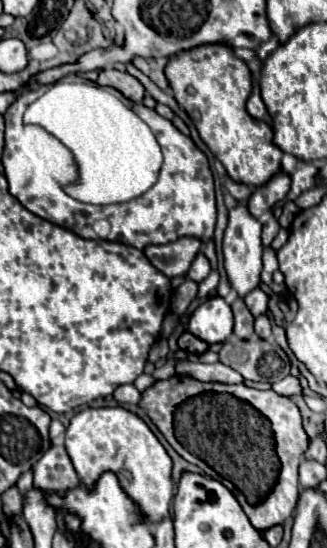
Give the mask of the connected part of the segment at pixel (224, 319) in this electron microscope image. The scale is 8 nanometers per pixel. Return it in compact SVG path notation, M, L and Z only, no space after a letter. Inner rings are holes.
M214 297L192 313L188 331L208 345L214 345L224 343L228 337L232 337L232 325L234 317L230 305L222 297Z

